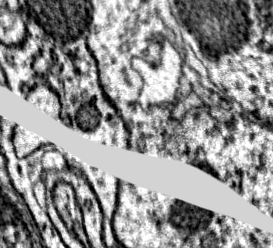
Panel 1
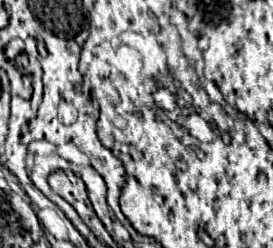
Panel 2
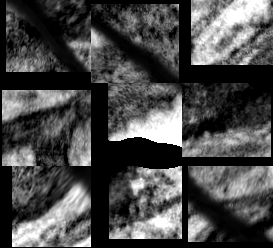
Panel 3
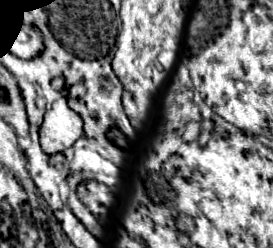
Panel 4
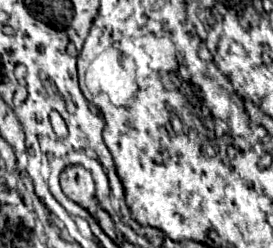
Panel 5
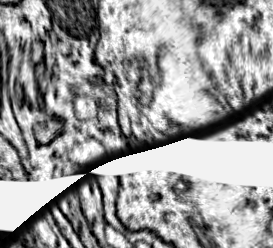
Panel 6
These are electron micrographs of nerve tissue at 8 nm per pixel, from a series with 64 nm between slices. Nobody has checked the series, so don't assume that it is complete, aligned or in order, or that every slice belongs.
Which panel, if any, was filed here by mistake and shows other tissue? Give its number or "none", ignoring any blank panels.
3

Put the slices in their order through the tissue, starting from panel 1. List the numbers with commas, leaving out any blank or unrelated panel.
1, 4, 6, 2, 5

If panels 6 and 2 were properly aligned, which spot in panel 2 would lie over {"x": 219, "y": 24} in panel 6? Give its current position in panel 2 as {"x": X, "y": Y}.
{"x": 215, "y": 49}

